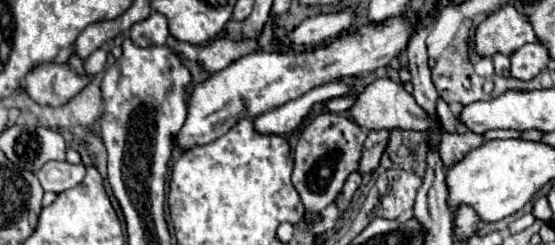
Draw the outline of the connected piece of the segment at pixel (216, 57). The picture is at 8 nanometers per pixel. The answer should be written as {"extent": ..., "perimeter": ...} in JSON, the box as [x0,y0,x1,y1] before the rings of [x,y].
{"extent":[167,36,259,74],"perimeter":[[[169,36],[167,44],[181,58],[189,58],[189,60],[201,62],[201,66],[209,74],[219,72],[219,70],[227,68],[233,60],[239,60],[241,56],[247,56],[247,54],[259,50],[259,40],[257,38],[251,38],[251,40],[229,40],[229,38],[223,38],[223,40],[213,42],[211,46],[199,48],[199,46],[191,46],[187,42],[173,40]]]}

